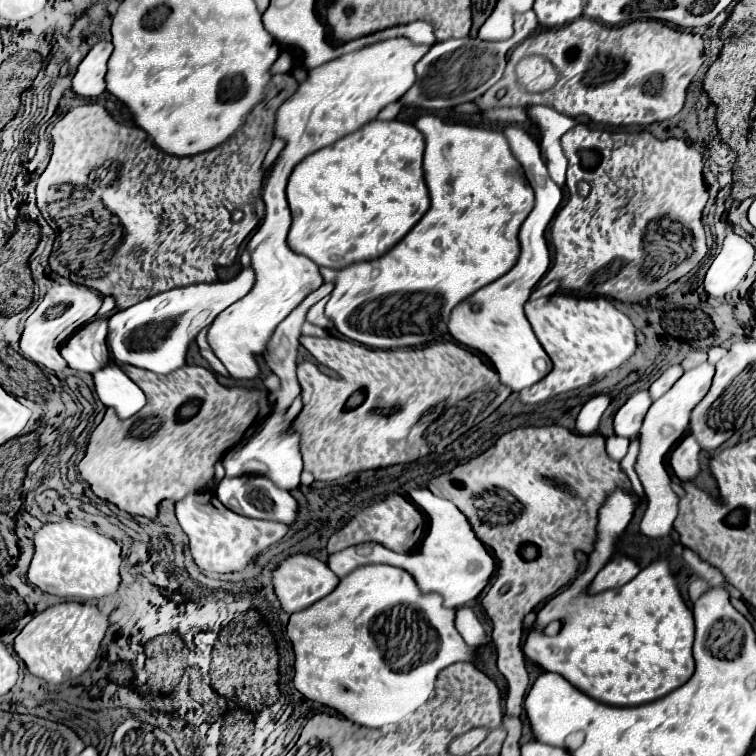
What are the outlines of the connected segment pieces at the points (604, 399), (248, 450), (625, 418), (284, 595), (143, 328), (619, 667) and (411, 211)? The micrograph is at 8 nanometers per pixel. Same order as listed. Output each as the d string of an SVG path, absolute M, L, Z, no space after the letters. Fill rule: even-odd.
M608 395L592 397L582 407L582 411L578 413L578 417L576 417L576 429L574 431L578 435L596 435L598 433L598 427L600 427L600 417L606 411L608 403L610 403L610 397Z
M284 413L268 417L252 437L248 437L244 443L236 445L224 455L224 469L228 477L236 475L262 475L274 481L280 489L292 491L300 485L300 473L302 473L302 455L298 449L298 435L290 429L290 423L284 419Z
M648 391L634 393L614 415L614 433L618 437L626 437L626 439L638 437L640 425L642 425L644 415L650 405L652 405L652 399L650 399Z
M296 553L296 555L286 557L272 571L272 587L274 587L274 593L286 613L296 613L300 609L310 607L312 603L316 603L318 599L322 599L330 591L334 591L336 585L338 585L338 577L326 567L326 563L318 561L312 555L304 555L304 553Z
M246 267L238 277L216 283L196 283L176 287L154 297L148 297L124 311L116 311L108 319L108 349L112 353L110 365L128 364L148 369L152 373L172 373L186 363L188 345L208 327L218 313L242 299L254 287L256 273Z
M622 487L606 495L600 507L596 543L588 555L586 569L566 591L554 595L538 611L538 629L524 643L524 655L544 671L558 673L588 697L616 707L656 701L682 687L694 673L694 617L678 591L675 577L670 575L666 559L654 561L624 587L596 595L588 593L588 584L613 555L618 538L633 517L636 503L638 495ZM550 621L562 623L560 633L554 637L546 637L540 631Z
M376 119L356 133L306 155L292 171L286 189L292 209L292 227L288 233L292 251L310 257L320 267L332 269L342 269L356 261L370 261L390 251L430 207L422 173L422 153L424 137L414 125Z

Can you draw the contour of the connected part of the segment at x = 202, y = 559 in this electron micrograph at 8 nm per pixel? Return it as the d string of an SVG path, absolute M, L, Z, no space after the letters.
M190 491L184 499L180 499L176 503L176 519L190 539L190 551L196 565L214 573L242 571L254 557L288 533L288 525L284 523L252 519L230 511L210 491Z

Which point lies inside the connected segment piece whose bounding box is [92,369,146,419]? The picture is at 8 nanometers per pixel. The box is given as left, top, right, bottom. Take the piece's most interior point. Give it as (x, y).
(127, 401)

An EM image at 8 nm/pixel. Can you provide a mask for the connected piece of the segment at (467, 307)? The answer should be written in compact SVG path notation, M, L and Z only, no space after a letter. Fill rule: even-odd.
M510 125L504 131L512 153L520 161L526 179L532 183L532 189L536 193L536 205L528 219L520 227L520 239L522 239L522 249L516 265L496 279L494 283L488 283L486 287L478 289L474 295L464 299L454 307L450 313L448 321L448 333L462 345L480 351L490 359L494 365L500 383L508 385L512 391L522 391L528 385L534 385L542 377L546 377L552 369L552 361L538 343L526 315L524 315L524 303L528 301L532 289L538 285L542 275L548 271L550 265L550 251L546 245L546 227L552 221L554 213L558 211L558 205L562 201L562 191L560 187L550 179L546 163L540 155L538 143L518 125Z

